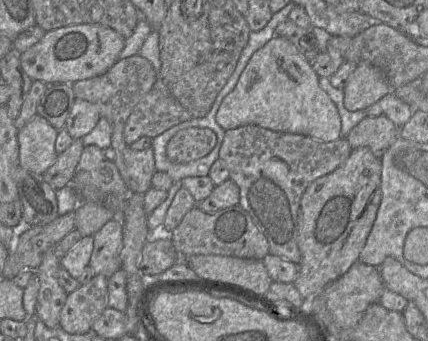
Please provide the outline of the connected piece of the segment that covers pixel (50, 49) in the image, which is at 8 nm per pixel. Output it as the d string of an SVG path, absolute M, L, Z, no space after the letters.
M70 25L47 31L37 43L20 54L20 62L33 81L75 83L106 73L119 60L125 42L125 38L107 26Z

